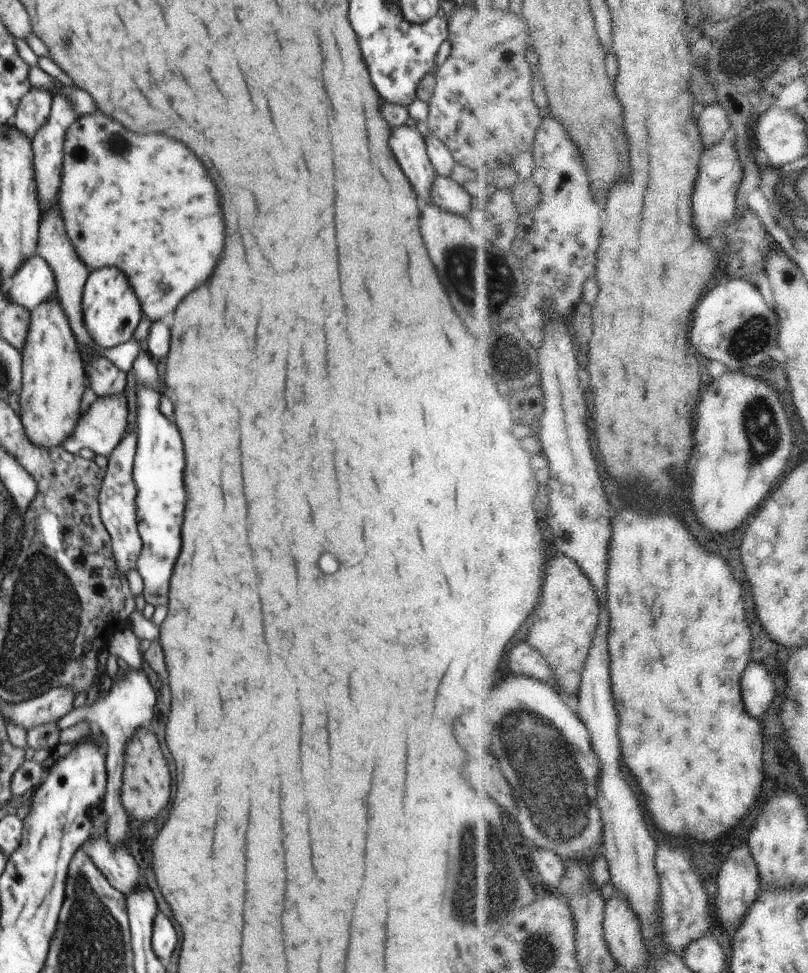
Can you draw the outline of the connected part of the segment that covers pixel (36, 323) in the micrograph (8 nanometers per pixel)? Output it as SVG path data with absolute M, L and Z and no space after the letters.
M56 300L42 302L30 311L28 340L21 356L19 414L26 436L38 448L63 447L64 440L76 432L76 424L82 418L81 402L89 386L86 385L85 368L68 317Z

